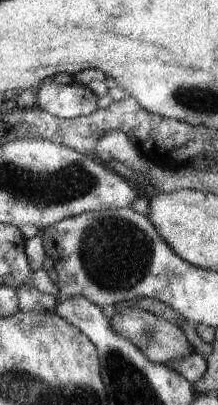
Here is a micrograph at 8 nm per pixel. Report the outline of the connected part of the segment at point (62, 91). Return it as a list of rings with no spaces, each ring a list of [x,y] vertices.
[[[46,80],[39,84],[34,106],[53,116],[69,120],[90,115],[97,109],[98,99],[86,86],[73,82],[64,85]]]

